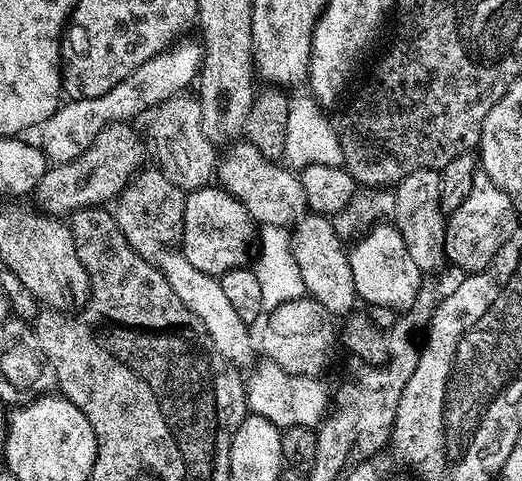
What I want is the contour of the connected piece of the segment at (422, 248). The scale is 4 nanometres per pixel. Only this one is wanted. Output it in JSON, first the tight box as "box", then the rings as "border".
{"box":[391,169,447,273],"border":[[[419,169],[415,173],[411,173],[407,177],[403,177],[401,182],[396,184],[395,190],[395,213],[391,216],[392,222],[397,227],[407,250],[411,253],[411,258],[415,260],[415,265],[419,265],[419,269],[423,273],[429,273],[436,269],[440,263],[446,262],[445,255],[445,224],[447,216],[441,212],[439,205],[439,181],[441,180],[440,170],[429,171],[428,169]]]}

